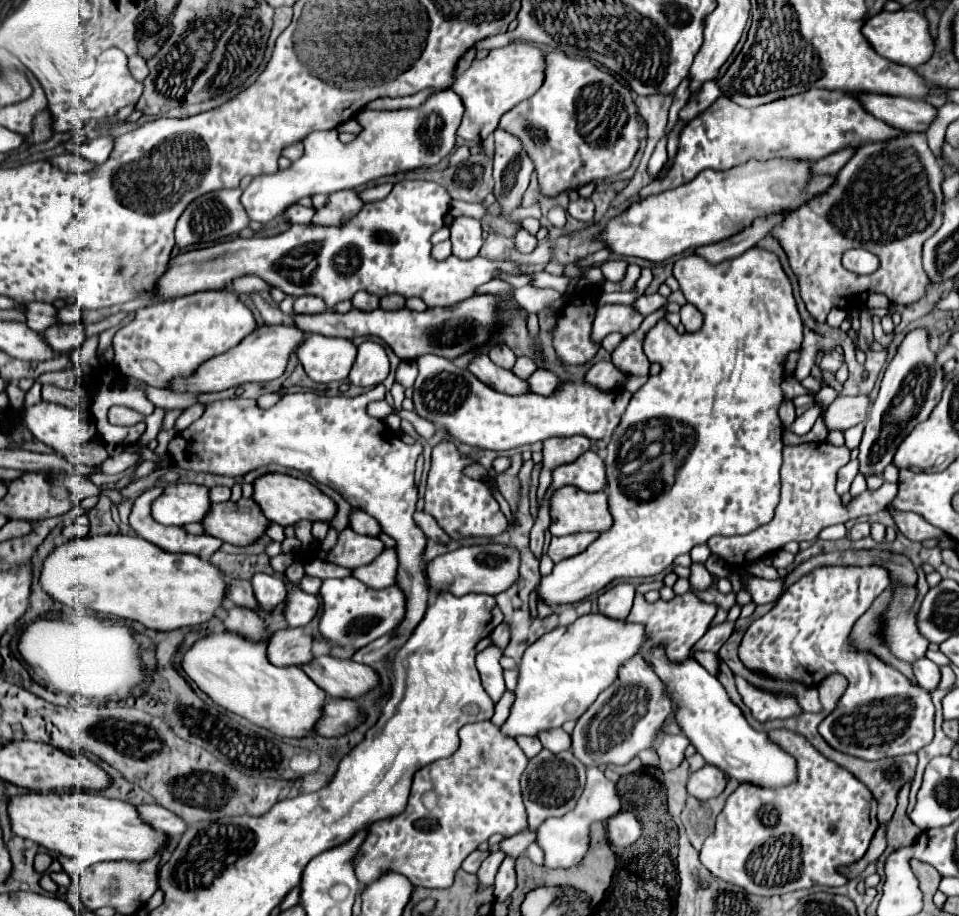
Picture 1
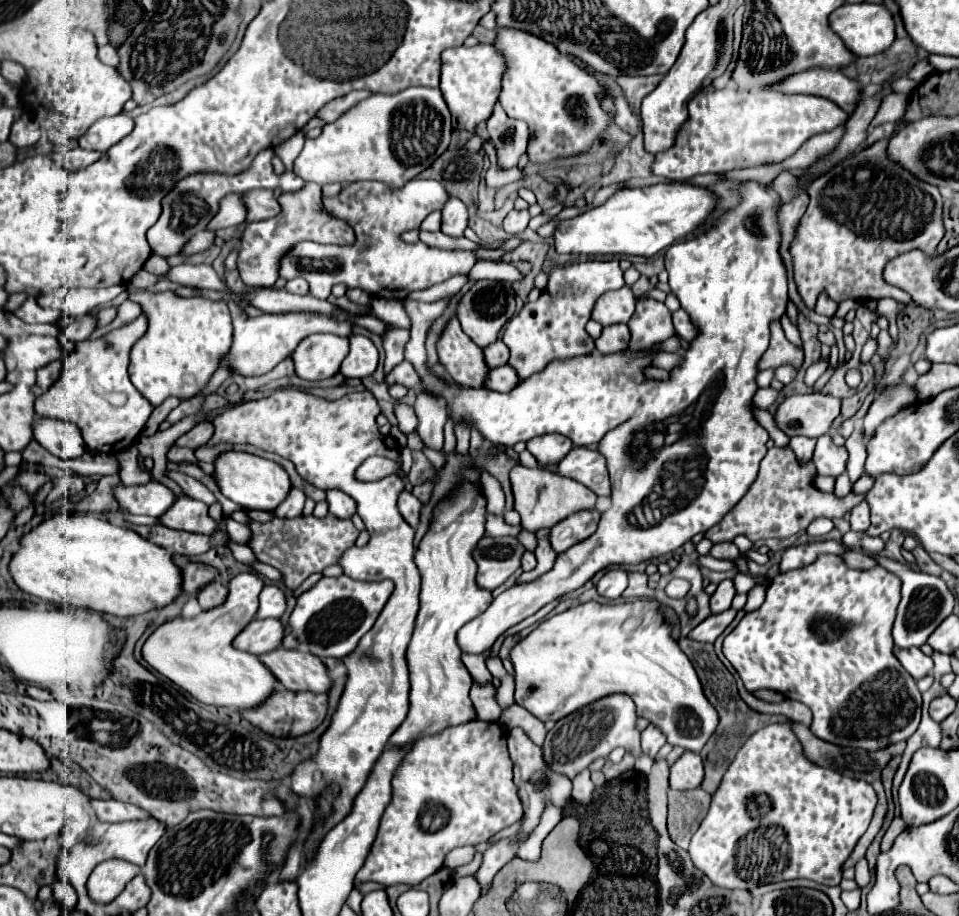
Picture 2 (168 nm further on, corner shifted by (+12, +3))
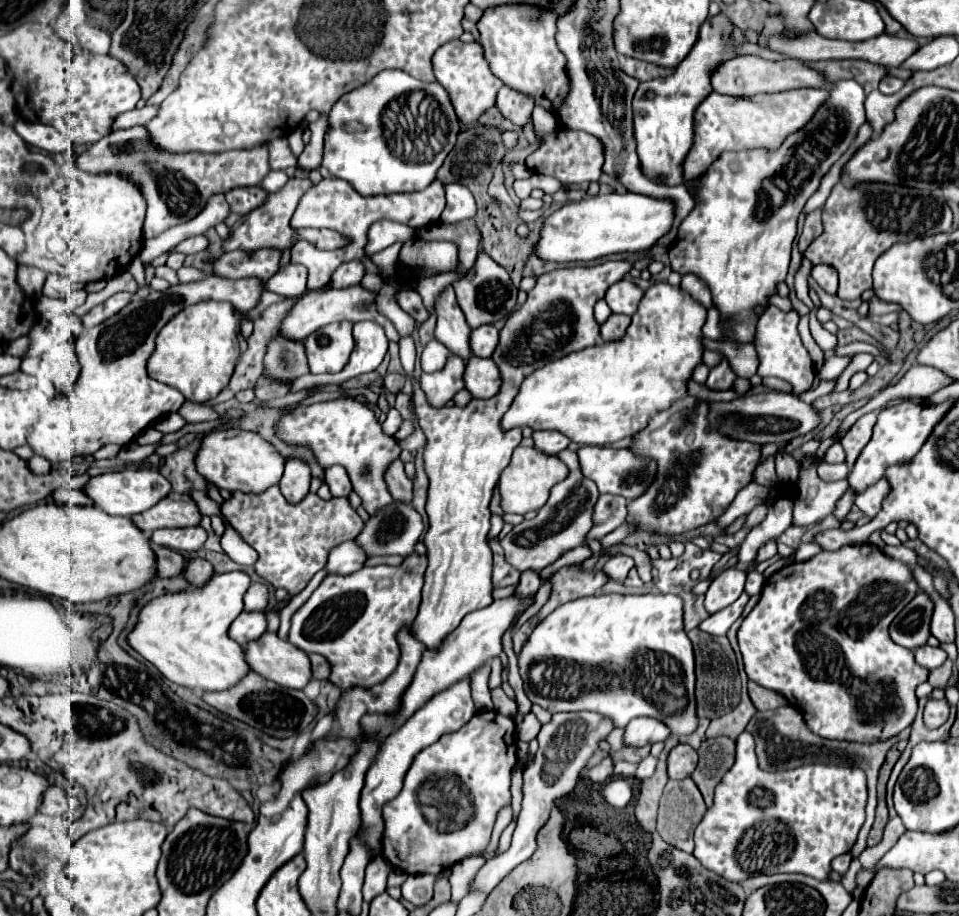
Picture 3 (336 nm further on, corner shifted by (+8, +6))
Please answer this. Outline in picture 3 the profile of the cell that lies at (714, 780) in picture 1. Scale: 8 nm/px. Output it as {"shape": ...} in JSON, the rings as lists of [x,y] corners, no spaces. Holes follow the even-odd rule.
{"shape":[[[678,743],[670,753],[668,753],[668,775],[670,779],[686,779],[694,771],[698,763],[698,755],[690,745]]]}

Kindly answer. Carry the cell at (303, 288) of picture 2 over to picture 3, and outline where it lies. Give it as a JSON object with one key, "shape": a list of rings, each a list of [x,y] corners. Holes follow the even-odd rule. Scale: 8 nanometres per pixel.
{"shape":[[[288,263],[276,275],[272,275],[265,283],[265,291],[272,291],[284,297],[296,297],[306,291],[306,267],[298,263]]]}

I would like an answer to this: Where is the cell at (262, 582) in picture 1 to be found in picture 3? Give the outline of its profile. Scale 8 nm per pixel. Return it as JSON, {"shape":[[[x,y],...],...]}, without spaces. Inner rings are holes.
{"shape":[[[230,571],[222,575],[210,577],[210,583],[202,587],[190,587],[176,593],[164,593],[160,597],[150,599],[138,613],[138,621],[128,633],[128,645],[140,653],[146,661],[150,661],[166,679],[176,685],[200,689],[200,691],[224,691],[226,687],[236,685],[248,671],[248,663],[244,661],[244,649],[228,637],[230,623],[242,613],[244,609],[244,593],[250,587],[250,577],[242,571]]]}

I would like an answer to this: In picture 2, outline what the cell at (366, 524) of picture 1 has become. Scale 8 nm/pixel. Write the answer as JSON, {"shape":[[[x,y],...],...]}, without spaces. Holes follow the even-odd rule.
{"shape":[[[328,490],[328,508],[330,514],[342,520],[350,520],[356,514],[356,502],[340,490]]]}

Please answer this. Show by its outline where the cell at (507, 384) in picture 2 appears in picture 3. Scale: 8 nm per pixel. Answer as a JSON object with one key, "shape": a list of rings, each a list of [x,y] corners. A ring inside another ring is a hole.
{"shape":[[[476,355],[468,359],[462,379],[466,381],[466,389],[472,393],[472,397],[478,399],[492,397],[500,387],[498,367],[492,363],[492,359],[482,359]]]}

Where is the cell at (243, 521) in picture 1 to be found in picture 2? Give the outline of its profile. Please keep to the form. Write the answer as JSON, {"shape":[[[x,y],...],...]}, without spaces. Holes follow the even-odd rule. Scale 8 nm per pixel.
{"shape":[[[182,496],[176,500],[176,504],[160,518],[162,526],[196,532],[196,534],[214,534],[216,520],[208,516],[208,506],[200,500]]]}

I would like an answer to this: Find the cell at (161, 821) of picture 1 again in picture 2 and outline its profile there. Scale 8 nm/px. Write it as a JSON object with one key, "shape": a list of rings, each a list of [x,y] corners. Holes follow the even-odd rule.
{"shape":[[[90,800],[90,808],[100,822],[124,822],[124,820],[142,820],[150,818],[146,810],[134,804],[118,800]]]}

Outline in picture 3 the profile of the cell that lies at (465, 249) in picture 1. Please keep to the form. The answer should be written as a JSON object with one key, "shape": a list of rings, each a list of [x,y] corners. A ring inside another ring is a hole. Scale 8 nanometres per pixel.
{"shape":[[[448,183],[444,185],[444,191],[446,191],[446,209],[440,215],[440,221],[456,223],[476,215],[476,203],[468,187],[462,187],[460,183]]]}

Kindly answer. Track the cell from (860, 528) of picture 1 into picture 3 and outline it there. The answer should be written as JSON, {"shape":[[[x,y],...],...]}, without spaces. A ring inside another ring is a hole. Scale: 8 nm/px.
{"shape":[[[882,477],[878,483],[868,487],[864,493],[860,493],[854,503],[868,515],[874,517],[882,509],[882,499],[890,493],[890,485],[886,483],[886,477]]]}

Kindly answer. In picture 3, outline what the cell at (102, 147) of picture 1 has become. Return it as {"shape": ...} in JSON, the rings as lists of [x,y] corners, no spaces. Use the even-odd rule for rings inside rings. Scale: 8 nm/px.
{"shape":[[[146,105],[142,109],[132,109],[122,113],[116,121],[112,129],[128,129],[134,125],[146,125],[150,119],[154,119],[154,115],[158,115],[158,105]]]}

